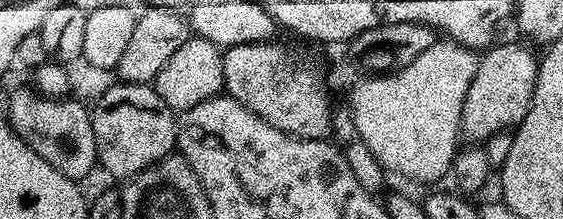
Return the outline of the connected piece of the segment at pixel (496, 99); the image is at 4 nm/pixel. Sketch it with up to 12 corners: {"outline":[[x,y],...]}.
{"outline":[[532,45],[480,55],[461,134],[483,144],[520,126],[539,58]]}

